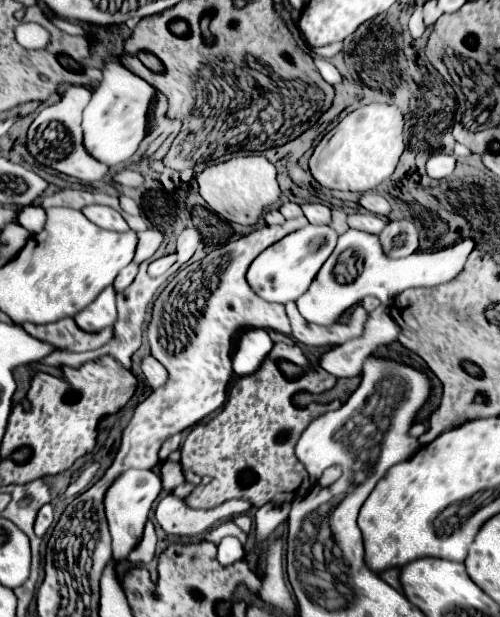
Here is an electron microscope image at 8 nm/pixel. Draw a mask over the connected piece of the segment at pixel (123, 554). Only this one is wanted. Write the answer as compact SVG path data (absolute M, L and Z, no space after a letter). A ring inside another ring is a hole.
M134 468L120 474L114 480L114 484L108 488L104 506L106 506L106 518L108 518L108 526L110 526L110 534L112 534L112 552L114 552L116 560L126 560L128 552L140 542L144 524L148 520L148 512L152 508L152 502L160 494L160 490L162 490L162 482L156 472L134 470Z

